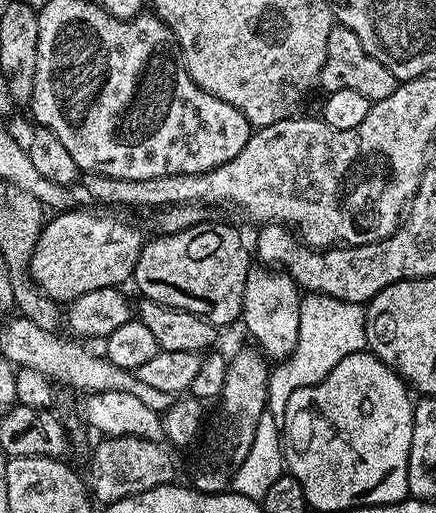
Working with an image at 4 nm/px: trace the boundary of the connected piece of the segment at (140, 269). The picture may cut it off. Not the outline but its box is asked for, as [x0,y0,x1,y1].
[131,220,250,327]

